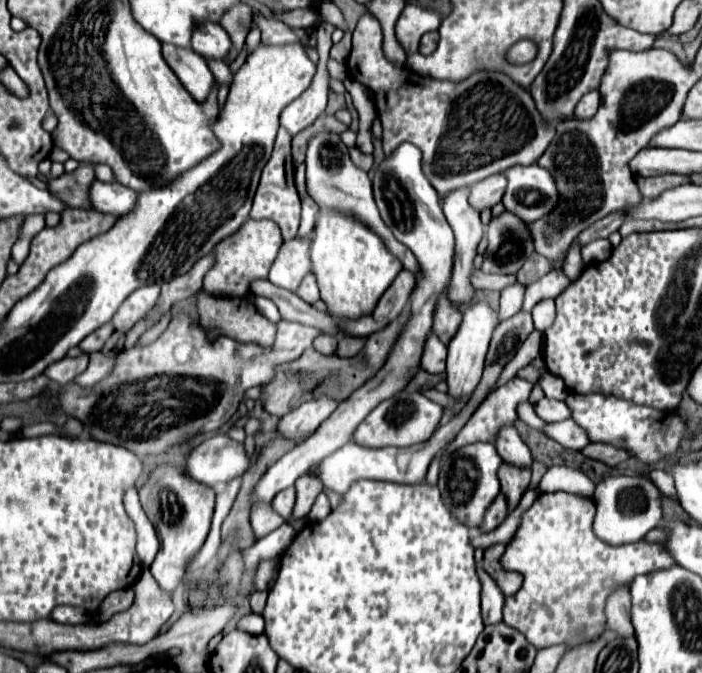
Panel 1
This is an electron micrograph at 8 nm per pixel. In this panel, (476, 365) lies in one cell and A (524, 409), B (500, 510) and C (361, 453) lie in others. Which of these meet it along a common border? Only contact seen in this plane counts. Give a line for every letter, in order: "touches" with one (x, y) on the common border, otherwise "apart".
A: apart
B: apart
C: touches (479, 380)

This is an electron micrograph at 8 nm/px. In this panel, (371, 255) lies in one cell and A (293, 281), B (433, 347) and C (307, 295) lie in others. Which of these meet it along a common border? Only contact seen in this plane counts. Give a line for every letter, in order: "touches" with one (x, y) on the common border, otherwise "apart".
A: touches (309, 255)
B: apart
C: touches (316, 284)

